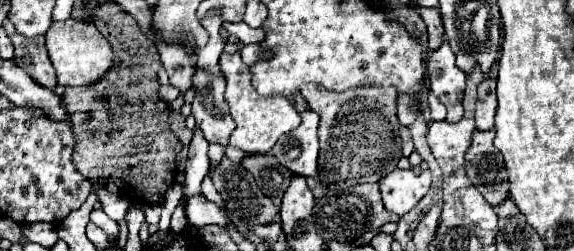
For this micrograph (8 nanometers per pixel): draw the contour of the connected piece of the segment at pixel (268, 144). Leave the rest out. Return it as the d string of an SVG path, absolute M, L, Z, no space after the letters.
M221 54L221 72L227 78L227 92L225 92L225 100L231 108L231 118L235 120L237 128L231 132L229 136L229 146L235 146L247 154L267 154L277 138L293 128L299 126L301 116L297 114L295 106L289 100L283 100L279 96L259 96L253 88L251 88L251 74L249 68L243 64L241 54Z

